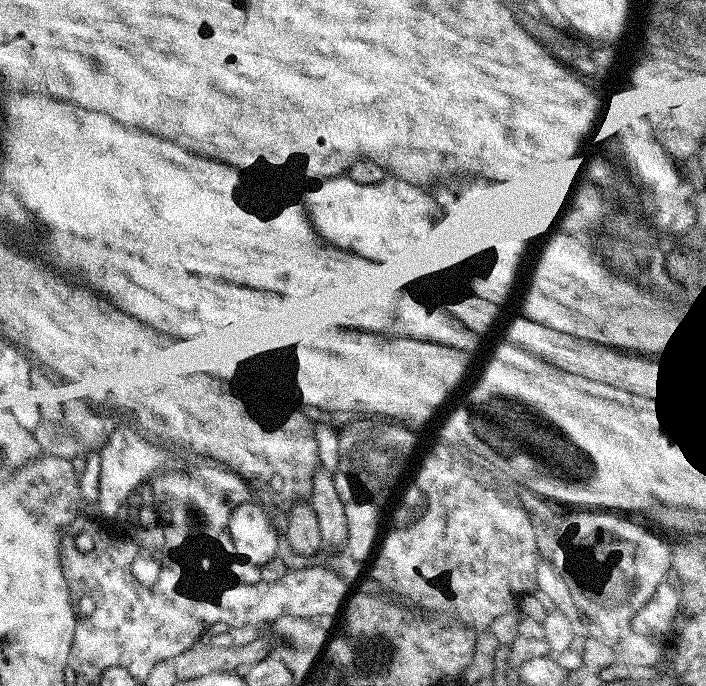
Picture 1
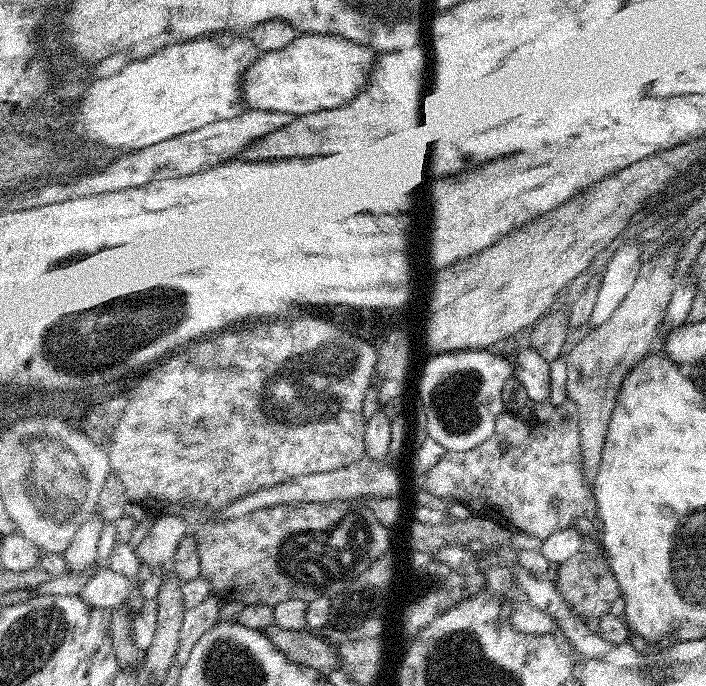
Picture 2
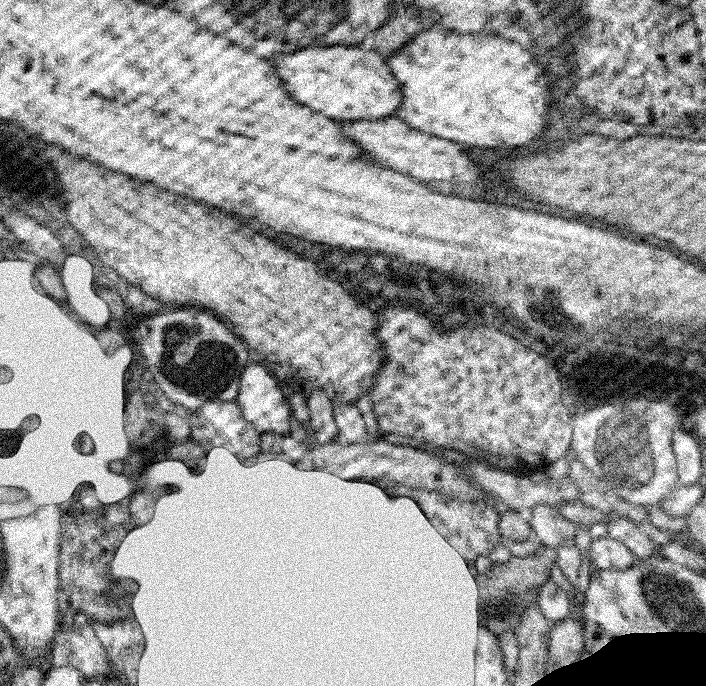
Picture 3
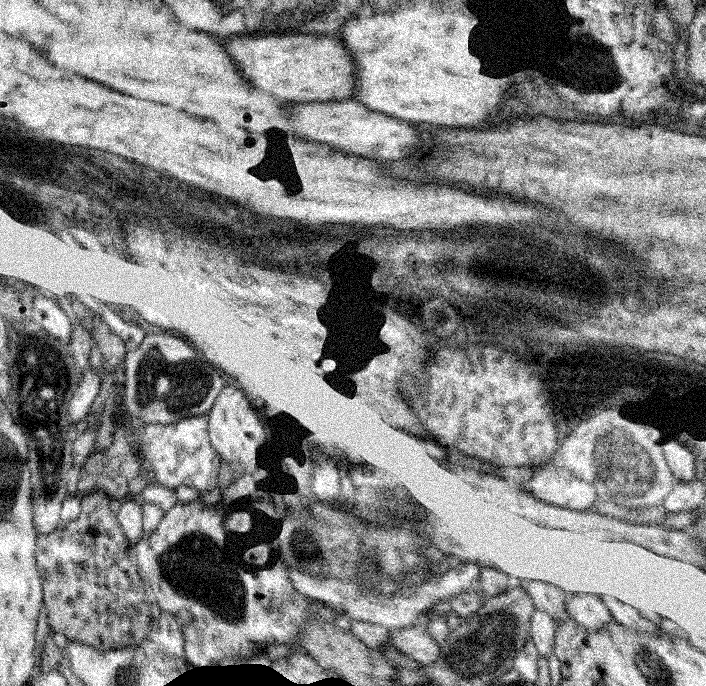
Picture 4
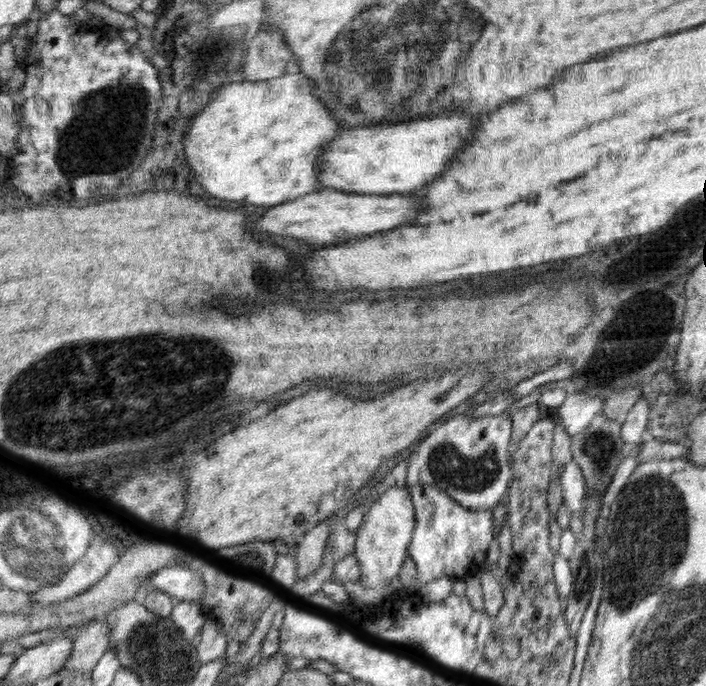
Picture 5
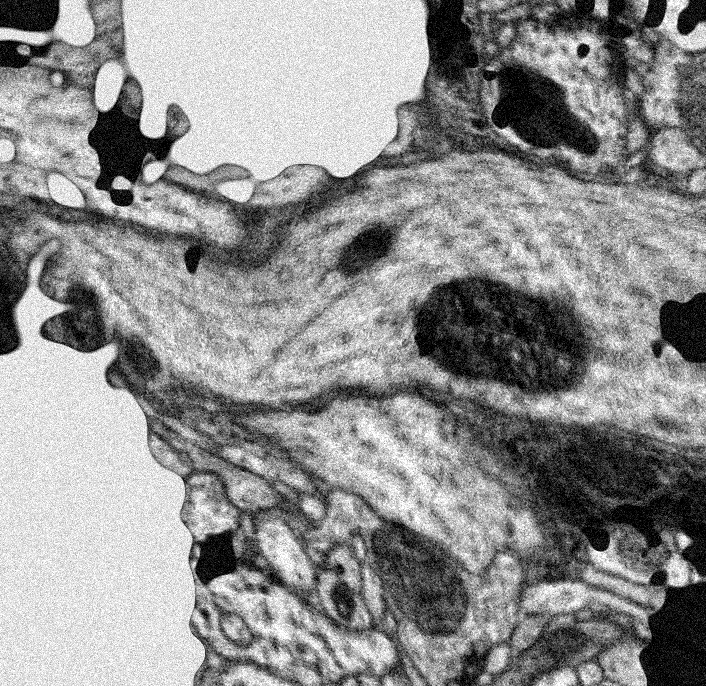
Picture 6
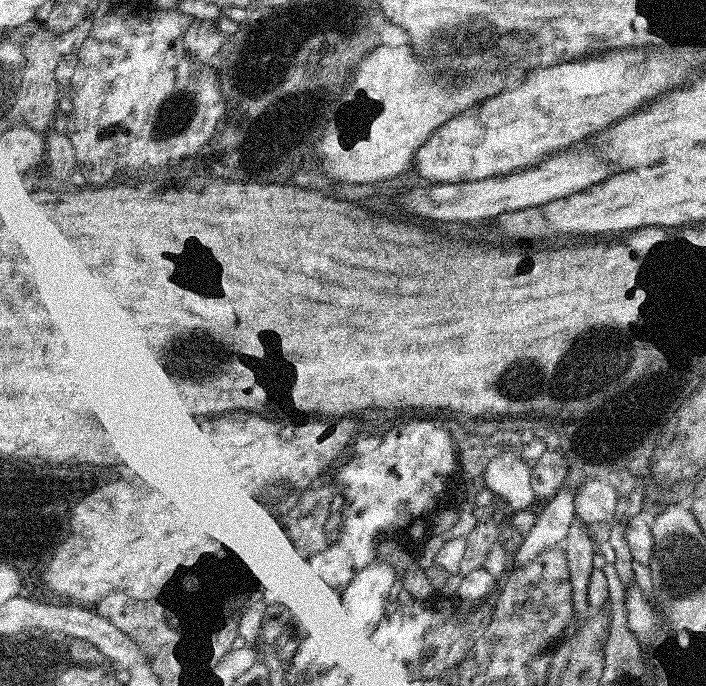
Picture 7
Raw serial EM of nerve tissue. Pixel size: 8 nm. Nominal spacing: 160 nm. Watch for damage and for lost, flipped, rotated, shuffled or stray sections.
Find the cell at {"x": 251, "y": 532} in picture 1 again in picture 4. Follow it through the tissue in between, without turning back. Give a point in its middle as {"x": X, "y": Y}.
{"x": 232, "y": 425}

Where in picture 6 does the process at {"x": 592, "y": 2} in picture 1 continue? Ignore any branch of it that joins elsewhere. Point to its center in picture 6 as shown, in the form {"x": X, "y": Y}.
{"x": 679, "y": 4}

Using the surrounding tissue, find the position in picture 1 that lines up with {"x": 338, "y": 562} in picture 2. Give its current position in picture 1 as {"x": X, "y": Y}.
{"x": 356, "y": 662}

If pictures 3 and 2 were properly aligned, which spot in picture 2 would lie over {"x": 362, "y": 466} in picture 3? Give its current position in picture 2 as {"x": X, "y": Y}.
{"x": 358, "y": 506}

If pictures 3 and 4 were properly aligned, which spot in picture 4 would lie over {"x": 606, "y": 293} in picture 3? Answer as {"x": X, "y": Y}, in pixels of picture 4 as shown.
{"x": 597, "y": 291}

